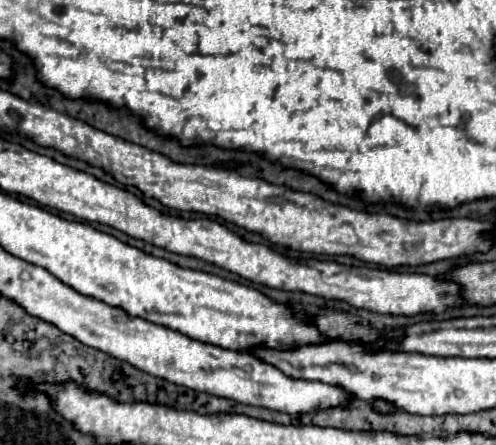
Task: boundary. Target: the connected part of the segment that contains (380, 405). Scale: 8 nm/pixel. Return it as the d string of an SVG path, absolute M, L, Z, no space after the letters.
M374 398L374 400L370 402L370 406L372 406L374 412L378 412L378 414L392 414L392 412L398 412L396 404L392 404L392 402L388 402L388 400L380 400L380 398Z

